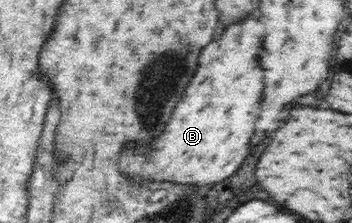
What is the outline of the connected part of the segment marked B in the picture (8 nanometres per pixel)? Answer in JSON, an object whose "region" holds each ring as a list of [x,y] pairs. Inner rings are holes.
{"region":[[[249,17],[241,23],[229,25],[219,41],[209,43],[199,57],[199,69],[193,75],[193,81],[187,85],[183,99],[173,109],[173,121],[165,125],[165,131],[157,137],[157,141],[149,143],[149,153],[141,153],[137,143],[127,143],[117,165],[121,173],[129,175],[137,183],[149,183],[149,181],[169,181],[169,183],[183,183],[183,185],[213,185],[229,175],[233,175],[245,155],[249,153],[249,141],[255,131],[255,121],[259,113],[259,101],[263,95],[263,71],[259,69],[257,55],[261,53],[261,39],[265,28],[255,17]]]}

